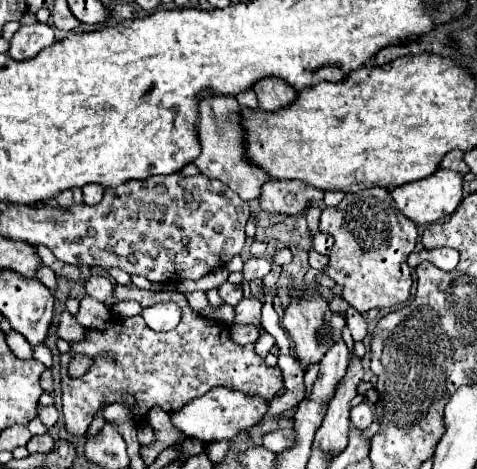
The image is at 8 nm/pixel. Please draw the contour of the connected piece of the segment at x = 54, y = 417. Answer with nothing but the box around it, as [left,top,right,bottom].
[38,405,59,429]

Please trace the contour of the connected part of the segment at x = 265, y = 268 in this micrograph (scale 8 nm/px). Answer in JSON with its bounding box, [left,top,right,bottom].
[242,259,270,285]

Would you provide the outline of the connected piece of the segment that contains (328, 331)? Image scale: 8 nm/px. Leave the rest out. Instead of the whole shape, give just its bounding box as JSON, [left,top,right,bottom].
[282,291,344,371]

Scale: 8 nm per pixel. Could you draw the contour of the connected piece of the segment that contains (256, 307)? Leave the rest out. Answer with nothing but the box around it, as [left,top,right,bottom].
[234,297,262,325]

